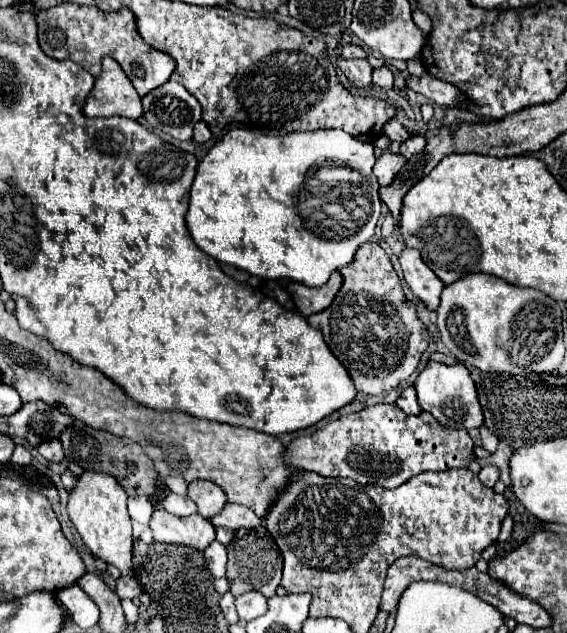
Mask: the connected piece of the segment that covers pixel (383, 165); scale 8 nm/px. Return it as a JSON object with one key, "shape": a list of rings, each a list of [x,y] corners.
{"shape":[[[385,136],[378,138],[378,148],[383,152],[380,158],[374,164],[374,174],[378,176],[380,186],[390,186],[390,182],[394,182],[398,170],[402,170],[402,166],[406,164],[406,158],[402,158],[402,154],[394,154],[389,149],[390,141]]]}

